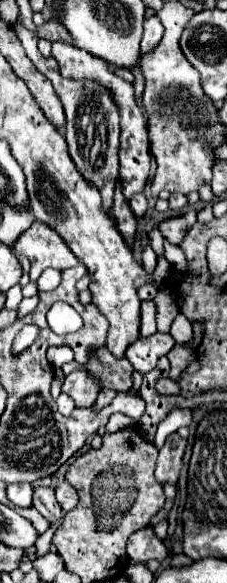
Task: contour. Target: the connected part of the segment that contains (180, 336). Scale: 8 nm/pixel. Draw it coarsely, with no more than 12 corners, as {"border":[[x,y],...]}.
{"border":[[177,314],[171,336],[177,344],[189,346],[193,340],[191,322]]}

